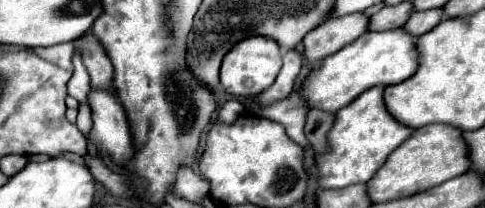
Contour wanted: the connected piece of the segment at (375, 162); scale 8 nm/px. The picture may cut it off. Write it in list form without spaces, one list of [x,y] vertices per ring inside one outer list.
[[[382,86],[370,88],[362,92],[352,104],[344,106],[336,112],[336,120],[328,132],[328,150],[322,154],[314,154],[318,168],[318,184],[320,188],[346,188],[352,184],[368,182],[376,170],[386,162],[388,154],[404,142],[412,130],[398,124],[384,108]]]

